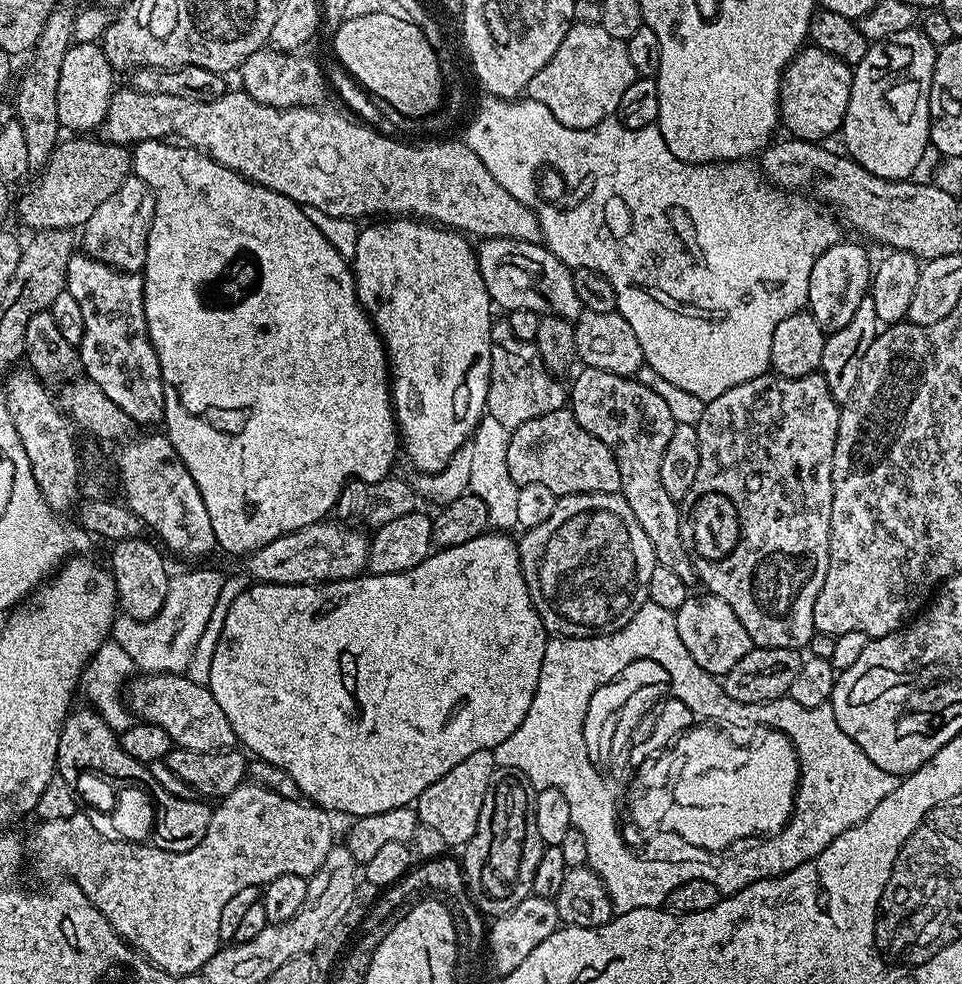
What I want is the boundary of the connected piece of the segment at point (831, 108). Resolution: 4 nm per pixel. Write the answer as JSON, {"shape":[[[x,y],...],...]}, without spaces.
{"shape":[[[815,46],[801,48],[784,69],[784,77],[780,80],[780,118],[783,127],[788,127],[795,139],[813,142],[827,141],[827,136],[834,135],[836,131],[839,133],[845,127],[844,119],[852,104],[852,72],[850,65],[834,58],[834,54],[826,54],[826,50]]]}

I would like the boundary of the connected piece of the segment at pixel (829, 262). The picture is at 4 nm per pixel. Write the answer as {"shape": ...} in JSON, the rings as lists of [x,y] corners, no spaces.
{"shape":[[[841,242],[832,248],[827,248],[814,262],[814,270],[808,283],[807,307],[825,333],[837,332],[854,318],[858,306],[869,295],[872,282],[873,265],[866,263],[868,252],[860,244]]]}

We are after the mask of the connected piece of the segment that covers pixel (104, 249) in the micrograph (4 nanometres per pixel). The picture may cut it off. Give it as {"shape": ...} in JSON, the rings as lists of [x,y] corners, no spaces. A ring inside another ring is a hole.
{"shape":[[[130,174],[82,226],[83,251],[111,268],[118,268],[122,272],[140,272],[146,262],[146,242],[153,218],[154,194],[144,180]]]}

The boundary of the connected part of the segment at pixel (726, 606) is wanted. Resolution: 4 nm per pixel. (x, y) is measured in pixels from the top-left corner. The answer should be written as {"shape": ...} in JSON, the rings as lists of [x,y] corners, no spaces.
{"shape":[[[689,594],[686,602],[676,611],[678,638],[682,638],[682,646],[690,650],[690,658],[717,678],[723,678],[728,671],[754,647],[750,634],[746,634],[746,626],[738,622],[738,614],[730,610],[730,602],[722,602],[722,598],[711,594],[696,596]]]}

